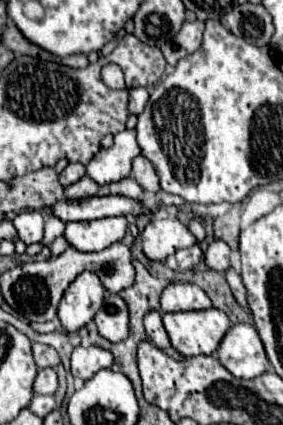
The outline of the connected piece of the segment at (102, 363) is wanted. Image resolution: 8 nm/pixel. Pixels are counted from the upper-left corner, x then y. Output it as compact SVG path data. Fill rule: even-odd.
M77 346L71 356L71 374L81 380L89 380L101 368L111 368L113 354L99 346Z

